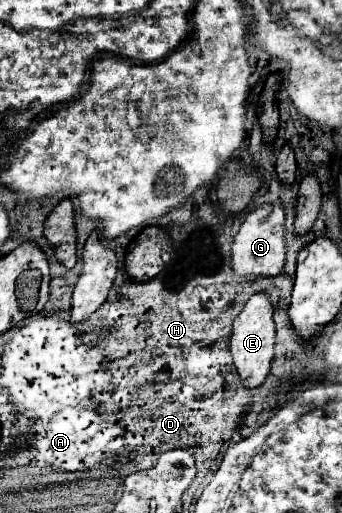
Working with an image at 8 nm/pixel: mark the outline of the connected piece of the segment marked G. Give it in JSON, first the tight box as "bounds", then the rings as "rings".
{"bounds":[233,202,285,276],"rings":[[[267,202],[253,208],[233,240],[233,270],[239,276],[277,276],[285,264],[285,208],[281,202]]]}

